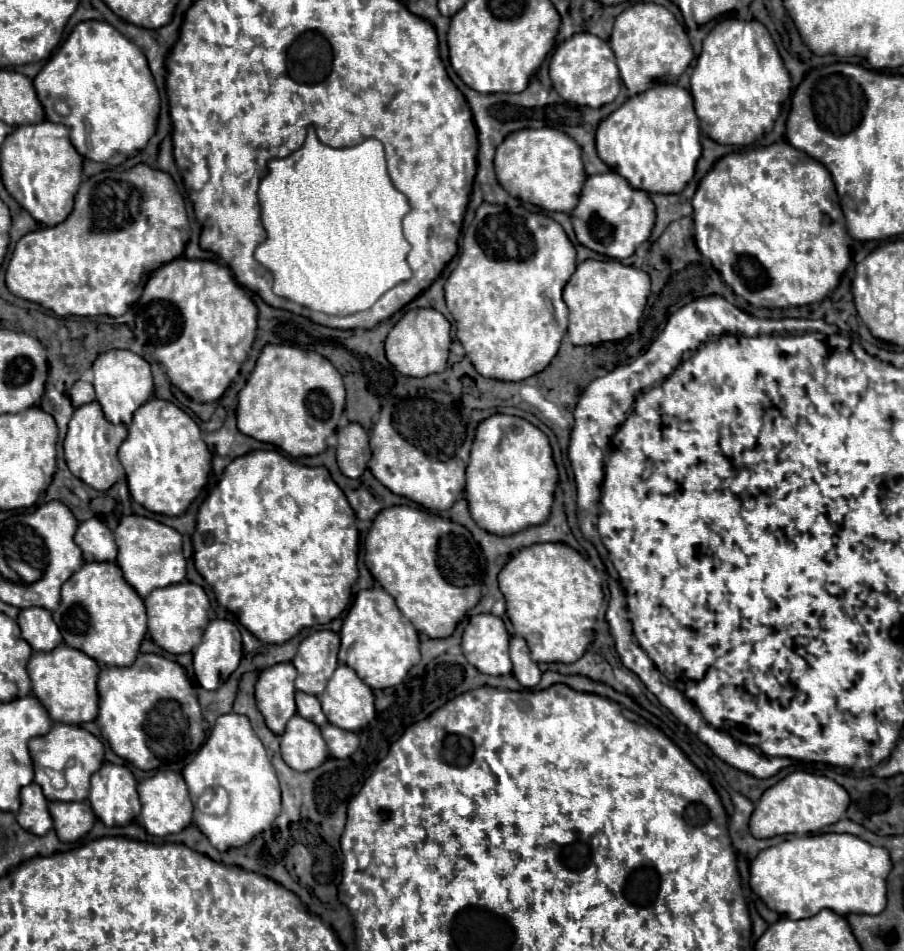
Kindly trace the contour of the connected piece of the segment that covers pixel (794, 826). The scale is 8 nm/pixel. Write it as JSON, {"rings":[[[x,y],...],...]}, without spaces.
{"rings":[[[791,772],[775,786],[767,788],[755,806],[749,828],[755,838],[771,838],[777,834],[807,834],[841,820],[849,806],[849,794],[843,786],[827,776],[809,772]]]}

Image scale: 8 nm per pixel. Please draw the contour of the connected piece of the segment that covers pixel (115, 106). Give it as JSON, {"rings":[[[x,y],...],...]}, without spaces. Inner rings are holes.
{"rings":[[[99,20],[79,22],[73,28],[71,36],[63,42],[63,46],[49,58],[49,62],[35,76],[33,86],[37,88],[37,98],[41,100],[47,118],[69,126],[71,132],[69,136],[73,140],[73,146],[77,148],[77,152],[81,152],[83,158],[95,162],[119,164],[123,158],[115,158],[115,156],[137,154],[155,134],[155,124],[159,116],[159,92],[149,72],[145,54],[107,22],[99,22]],[[57,100],[65,100],[69,104],[71,108],[69,116],[59,116],[55,112]]]}

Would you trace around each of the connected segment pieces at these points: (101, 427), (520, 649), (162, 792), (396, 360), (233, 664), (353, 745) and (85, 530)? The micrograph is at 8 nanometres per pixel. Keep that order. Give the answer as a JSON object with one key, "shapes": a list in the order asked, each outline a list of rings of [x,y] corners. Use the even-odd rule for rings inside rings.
{"shapes":[[[[89,402],[89,404],[77,408],[69,422],[69,430],[67,430],[65,444],[63,444],[65,446],[65,462],[71,470],[71,474],[75,474],[87,486],[91,486],[99,492],[109,490],[123,476],[121,462],[117,460],[117,448],[121,446],[125,436],[127,436],[127,428],[123,424],[113,426],[111,422],[107,422],[103,418],[101,406],[97,402]]],[[[513,636],[513,638],[511,638],[509,656],[511,656],[511,662],[513,662],[513,676],[521,682],[521,686],[523,686],[523,688],[535,688],[535,686],[539,684],[541,670],[539,670],[539,666],[531,660],[527,642],[525,642],[521,636]]],[[[157,770],[153,776],[149,776],[137,784],[137,792],[139,792],[141,804],[143,804],[143,810],[141,810],[143,826],[151,836],[175,834],[175,832],[181,832],[185,826],[191,824],[193,802],[191,802],[189,790],[185,786],[185,780],[179,772]]],[[[415,308],[401,316],[385,340],[387,360],[405,376],[429,376],[443,372],[451,346],[451,324],[433,308]]],[[[211,620],[203,632],[201,644],[193,650],[192,654],[197,682],[205,690],[219,688],[229,678],[229,674],[239,666],[241,660],[241,634],[237,626],[229,620]]],[[[327,724],[321,730],[321,734],[323,734],[323,738],[329,746],[329,754],[333,758],[349,758],[359,746],[359,736],[355,732],[343,730],[343,728],[333,726],[333,724]]],[[[89,518],[81,522],[75,540],[85,560],[115,560],[117,556],[113,534],[99,518]]]]}

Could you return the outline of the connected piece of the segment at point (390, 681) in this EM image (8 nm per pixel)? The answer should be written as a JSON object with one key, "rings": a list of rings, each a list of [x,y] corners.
{"rings":[[[381,586],[361,590],[355,596],[339,634],[339,662],[351,666],[357,676],[361,676],[361,680],[365,680],[365,684],[371,688],[397,686],[407,676],[409,668],[421,660],[417,630],[399,612],[393,596],[389,596]]]}

